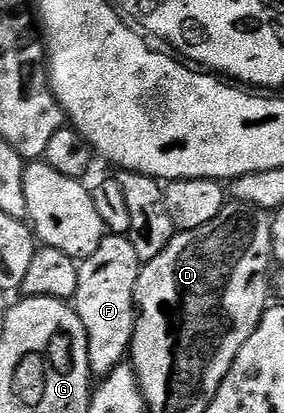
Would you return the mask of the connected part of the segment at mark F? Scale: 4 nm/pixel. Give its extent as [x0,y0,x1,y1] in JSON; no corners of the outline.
[72,234,140,377]

